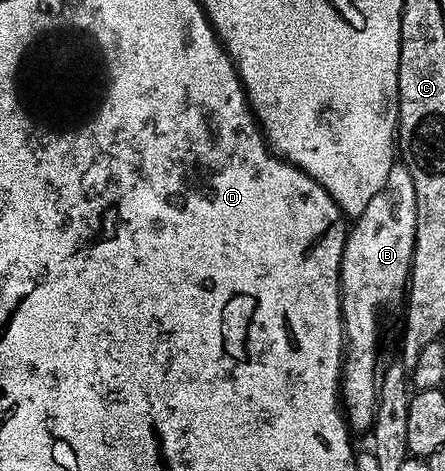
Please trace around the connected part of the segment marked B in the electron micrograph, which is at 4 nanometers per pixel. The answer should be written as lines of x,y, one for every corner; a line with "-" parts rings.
394,162
386,174
386,186
370,198
362,215
349,227
340,263
340,305
344,310
344,366
342,369
342,408
353,429
367,433
372,427
378,395
376,343
380,340
380,311
399,305
406,296
408,275
412,269
414,238
418,226
418,198
414,194
414,178
402,162

